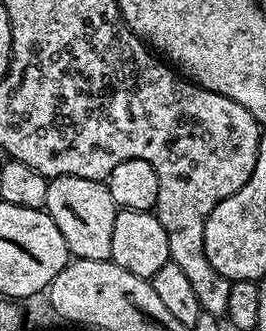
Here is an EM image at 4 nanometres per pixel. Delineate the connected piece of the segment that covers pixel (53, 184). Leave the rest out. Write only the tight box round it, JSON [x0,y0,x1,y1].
[43,176,117,259]

